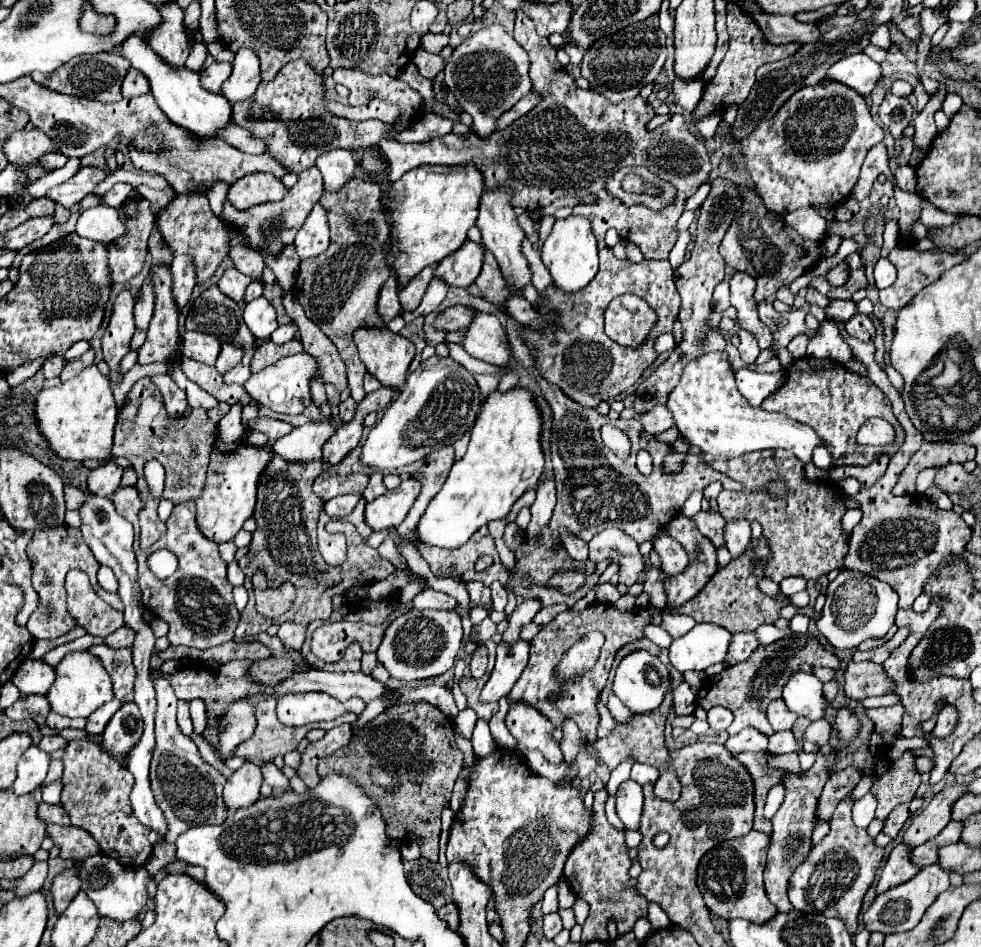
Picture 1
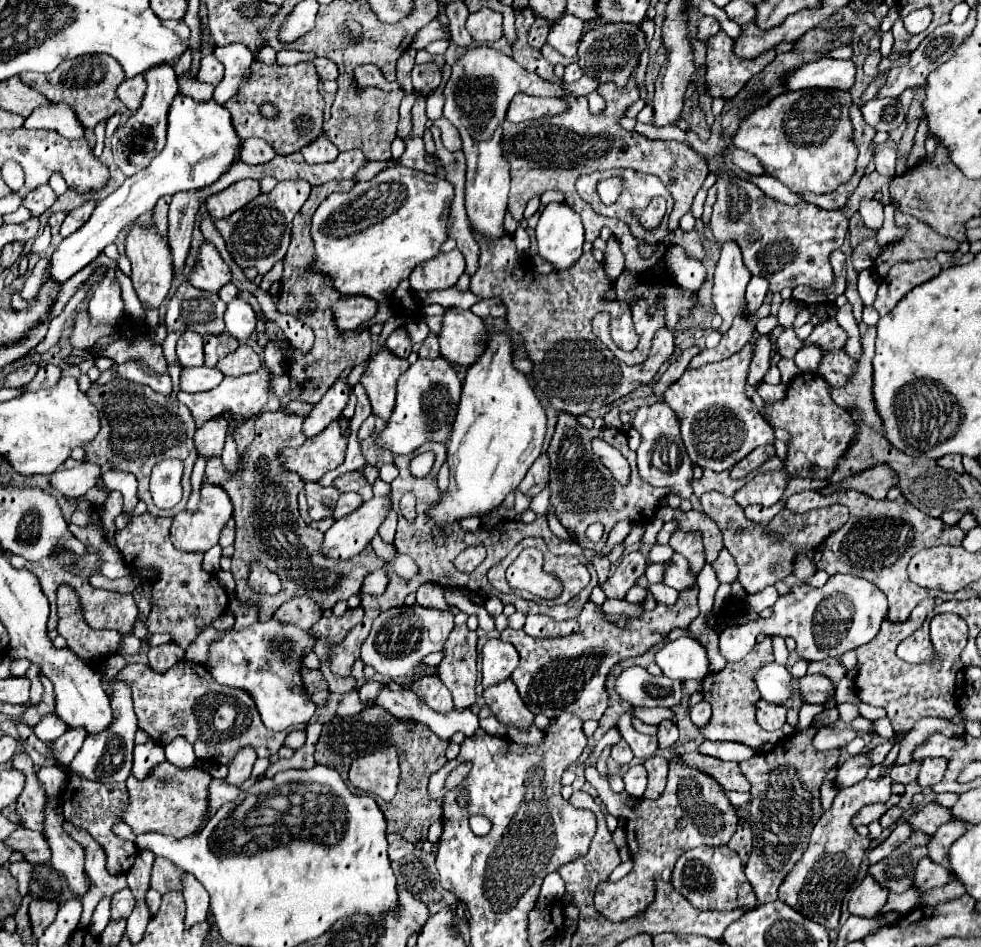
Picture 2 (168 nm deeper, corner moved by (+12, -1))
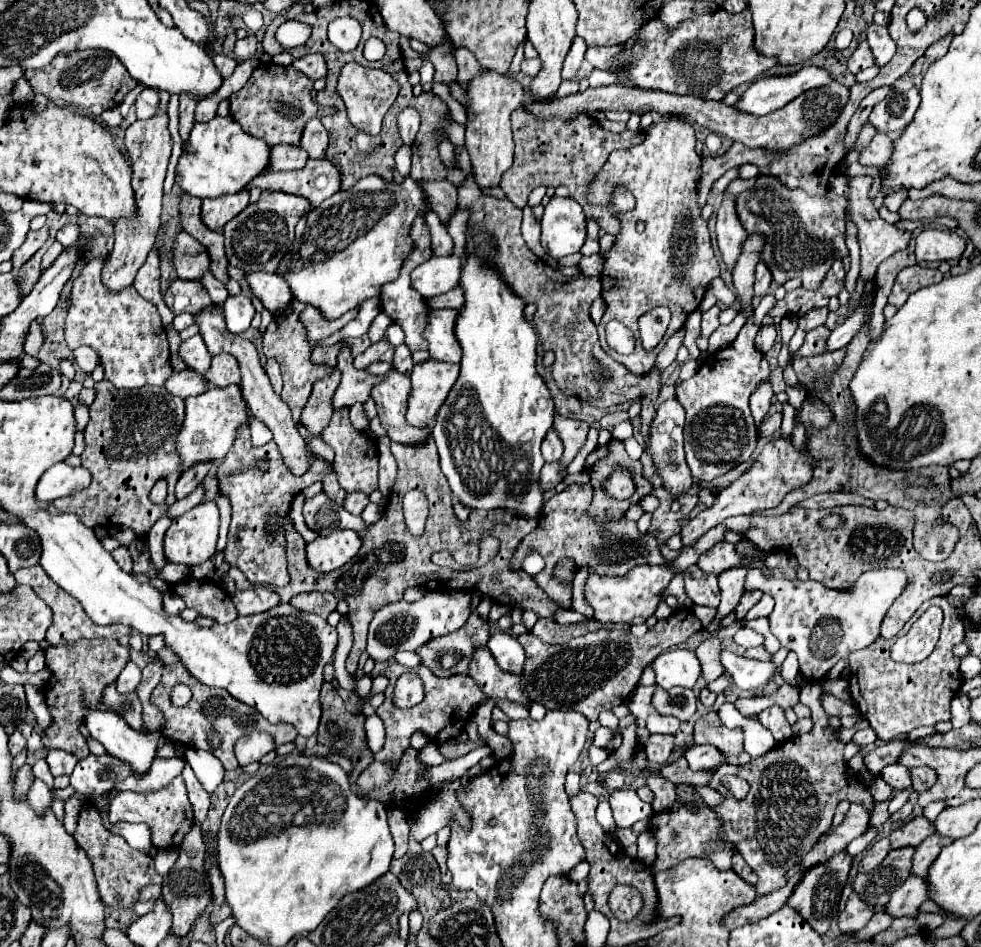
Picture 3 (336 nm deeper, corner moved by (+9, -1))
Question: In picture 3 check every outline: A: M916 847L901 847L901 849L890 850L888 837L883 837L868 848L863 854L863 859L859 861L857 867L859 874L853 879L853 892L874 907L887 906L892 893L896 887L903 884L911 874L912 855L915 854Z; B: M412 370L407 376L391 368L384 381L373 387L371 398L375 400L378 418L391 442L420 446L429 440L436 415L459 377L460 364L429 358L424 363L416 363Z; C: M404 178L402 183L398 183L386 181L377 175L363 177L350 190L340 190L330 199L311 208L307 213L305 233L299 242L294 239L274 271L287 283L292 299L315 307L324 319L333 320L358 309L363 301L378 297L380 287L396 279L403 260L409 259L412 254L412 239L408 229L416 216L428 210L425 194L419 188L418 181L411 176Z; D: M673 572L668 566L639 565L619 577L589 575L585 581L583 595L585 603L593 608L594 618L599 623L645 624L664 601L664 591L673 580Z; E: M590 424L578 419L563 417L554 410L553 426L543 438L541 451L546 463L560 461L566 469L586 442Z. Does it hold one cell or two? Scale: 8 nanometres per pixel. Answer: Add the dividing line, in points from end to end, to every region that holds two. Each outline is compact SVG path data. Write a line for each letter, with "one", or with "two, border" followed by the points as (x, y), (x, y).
A: two, border (890, 850), (876, 866), (867, 872), (859, 874)
B: two, border (410, 376), (409, 382), (411, 387), (405, 419), (415, 426), (426, 427), (429, 430)
C: one
D: one
E: two, border (551, 428), (558, 434), (563, 446), (560, 460)

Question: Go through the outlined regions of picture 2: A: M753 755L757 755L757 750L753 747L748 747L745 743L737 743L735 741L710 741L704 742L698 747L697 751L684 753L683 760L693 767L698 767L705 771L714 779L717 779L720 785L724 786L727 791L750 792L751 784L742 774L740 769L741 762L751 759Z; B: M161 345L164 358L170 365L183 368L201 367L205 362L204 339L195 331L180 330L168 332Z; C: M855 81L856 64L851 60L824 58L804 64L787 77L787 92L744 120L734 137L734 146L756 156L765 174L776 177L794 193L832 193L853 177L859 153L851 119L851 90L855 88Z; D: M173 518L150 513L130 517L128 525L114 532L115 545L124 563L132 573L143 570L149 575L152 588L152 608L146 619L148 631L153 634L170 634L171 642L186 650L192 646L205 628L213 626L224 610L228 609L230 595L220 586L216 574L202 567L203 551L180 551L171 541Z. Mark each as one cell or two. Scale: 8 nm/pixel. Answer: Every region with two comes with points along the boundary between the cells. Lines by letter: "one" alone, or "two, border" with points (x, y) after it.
A: two, border (697, 750), (724, 760), (735, 761), (738, 764)
B: two, border (183, 330), (178, 336), (175, 347), (175, 355), (181, 364)
C: two, border (787, 91), (800, 88), (822, 87), (824, 89), (841, 89), (850, 92)
D: one

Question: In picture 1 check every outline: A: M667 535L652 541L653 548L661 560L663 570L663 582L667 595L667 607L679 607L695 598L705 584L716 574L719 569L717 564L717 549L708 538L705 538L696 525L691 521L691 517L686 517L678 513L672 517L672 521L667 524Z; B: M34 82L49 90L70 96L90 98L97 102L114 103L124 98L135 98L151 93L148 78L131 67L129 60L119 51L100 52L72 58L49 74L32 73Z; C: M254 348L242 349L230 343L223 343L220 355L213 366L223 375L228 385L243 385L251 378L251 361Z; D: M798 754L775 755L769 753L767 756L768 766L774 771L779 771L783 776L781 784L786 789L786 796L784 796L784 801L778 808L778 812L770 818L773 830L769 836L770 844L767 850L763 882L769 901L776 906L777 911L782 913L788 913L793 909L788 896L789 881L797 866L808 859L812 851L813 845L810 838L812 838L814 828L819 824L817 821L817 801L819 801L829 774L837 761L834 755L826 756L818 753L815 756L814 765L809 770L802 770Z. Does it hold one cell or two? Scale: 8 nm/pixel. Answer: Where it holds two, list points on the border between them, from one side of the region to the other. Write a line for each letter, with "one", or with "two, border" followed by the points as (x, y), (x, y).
A: two, border (667, 535), (673, 537), (686, 552), (688, 564), (682, 572), (663, 573)
B: two, border (131, 67), (124, 74), (121, 82), (120, 90), (123, 96)
C: two, border (245, 349), (238, 363), (222, 374)
D: one

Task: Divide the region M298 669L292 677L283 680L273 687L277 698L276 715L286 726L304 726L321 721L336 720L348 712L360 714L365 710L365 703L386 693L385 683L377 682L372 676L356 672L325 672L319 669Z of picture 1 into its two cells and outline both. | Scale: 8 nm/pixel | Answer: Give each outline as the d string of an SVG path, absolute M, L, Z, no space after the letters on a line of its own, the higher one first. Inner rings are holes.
M298 669L292 677L273 687L273 695L278 699L288 692L324 692L340 702L360 698L364 703L381 698L386 693L385 683L377 682L372 676L356 672L325 672L319 669Z
M288 692L277 699L276 715L286 726L304 726L321 721L336 720L348 712L360 714L365 703L360 698L340 702L324 692Z

